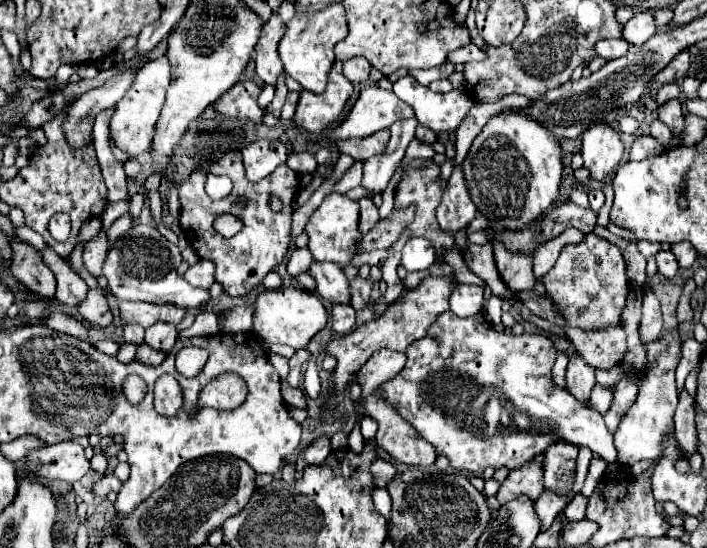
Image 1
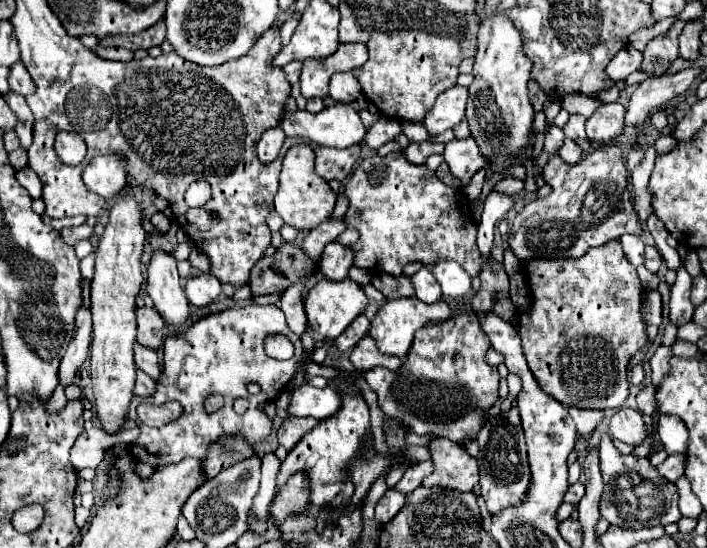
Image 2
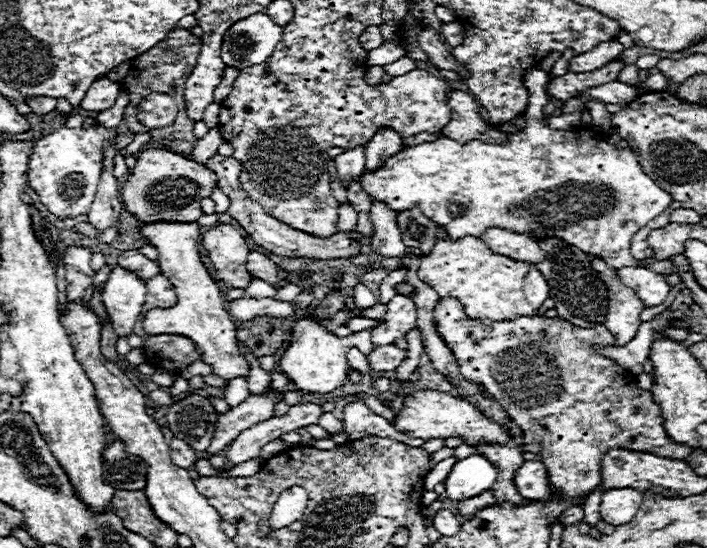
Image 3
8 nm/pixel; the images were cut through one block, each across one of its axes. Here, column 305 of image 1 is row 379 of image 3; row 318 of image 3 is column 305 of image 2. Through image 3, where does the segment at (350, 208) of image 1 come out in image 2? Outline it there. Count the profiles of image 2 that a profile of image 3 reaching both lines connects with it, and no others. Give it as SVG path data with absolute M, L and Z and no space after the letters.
M296 144L286 152L282 160L282 172L280 172L280 190L276 194L274 204L282 220L300 232L310 232L320 222L332 216L336 206L336 194L332 192L328 182L314 172L314 150L309 144Z

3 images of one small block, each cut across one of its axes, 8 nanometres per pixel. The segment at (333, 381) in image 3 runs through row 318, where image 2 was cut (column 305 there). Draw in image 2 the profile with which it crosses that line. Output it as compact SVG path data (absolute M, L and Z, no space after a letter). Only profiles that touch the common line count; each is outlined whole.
M322 278L316 286L312 286L308 290L308 296L304 300L304 310L306 310L306 318L308 318L308 326L318 332L322 338L336 338L340 336L356 316L360 316L364 312L368 304L366 294L362 292L362 288L352 282L350 278L334 282L328 278Z

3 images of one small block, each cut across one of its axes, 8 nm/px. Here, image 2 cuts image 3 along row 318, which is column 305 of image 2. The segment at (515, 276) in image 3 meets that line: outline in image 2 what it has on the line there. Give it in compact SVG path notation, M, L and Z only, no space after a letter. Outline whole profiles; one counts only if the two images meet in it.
M294 474L276 500L270 506L270 522L284 522L284 518L292 514L302 514L308 510L308 490L304 488L304 474Z

